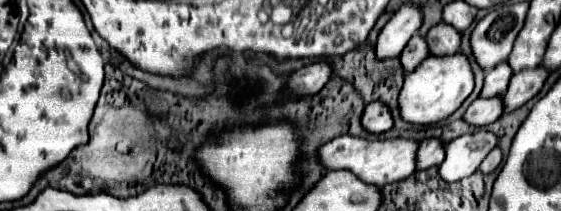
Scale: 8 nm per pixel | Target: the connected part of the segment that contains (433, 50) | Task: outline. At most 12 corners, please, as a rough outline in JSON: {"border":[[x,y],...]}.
{"border":[[441,22],[427,32],[431,56],[457,54],[461,34]]}

